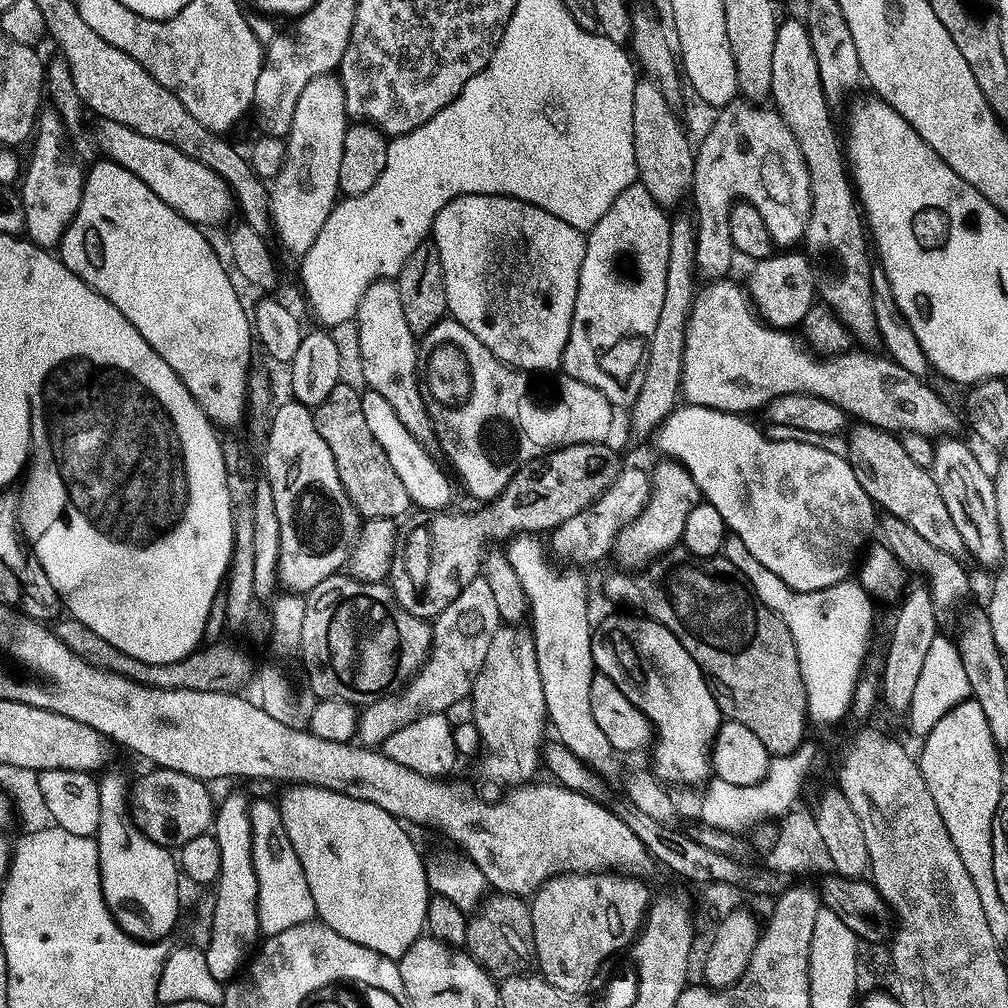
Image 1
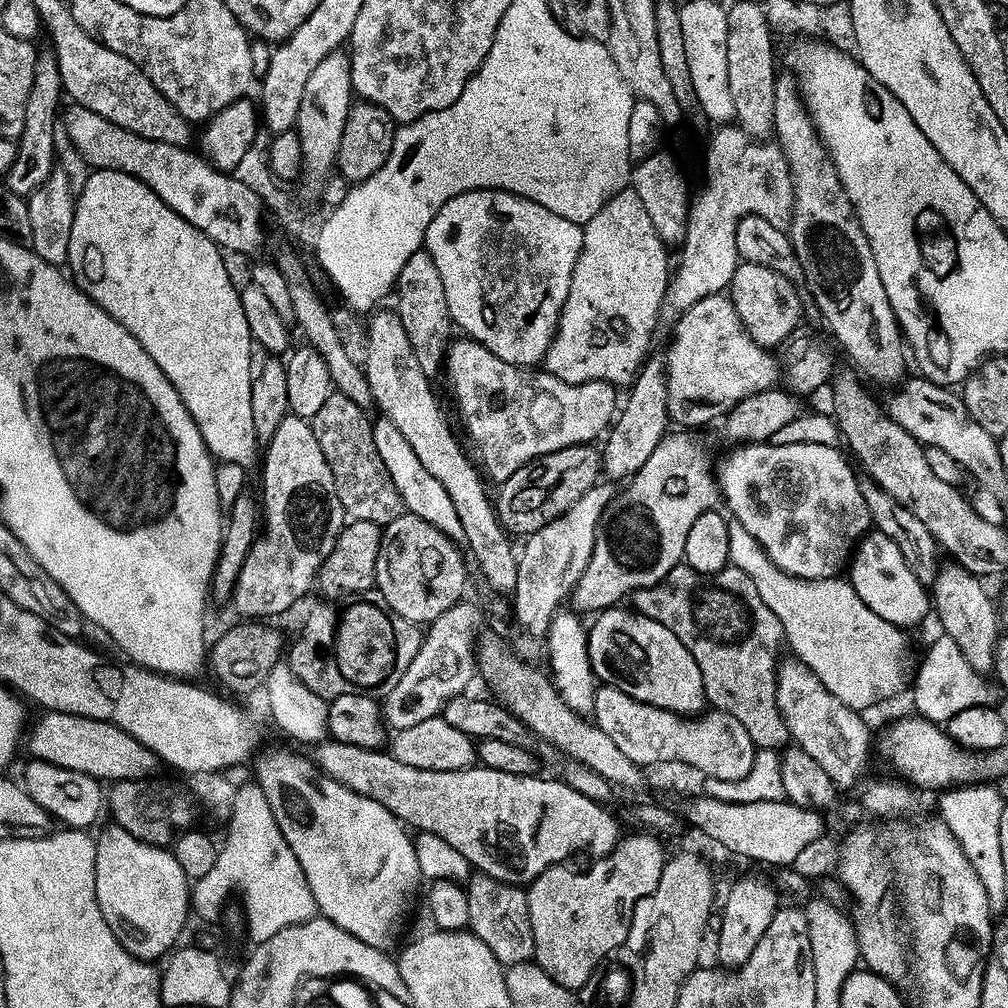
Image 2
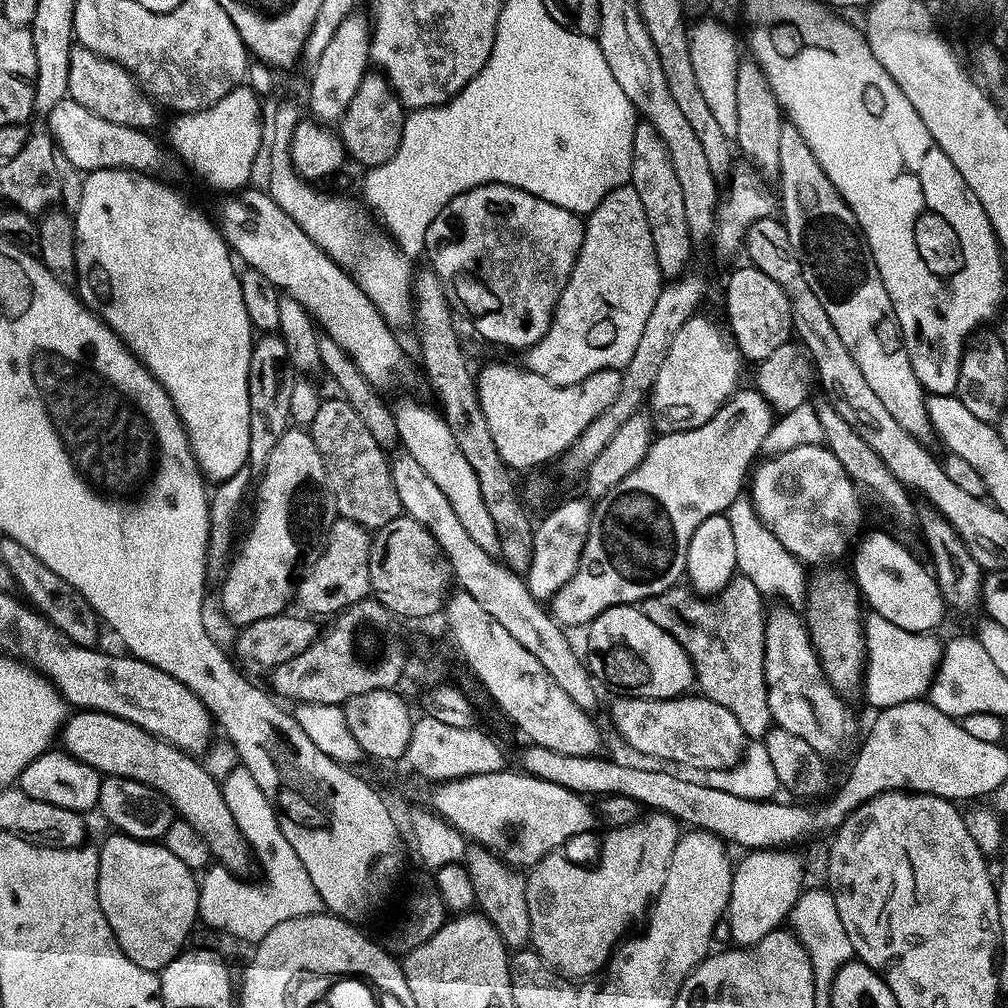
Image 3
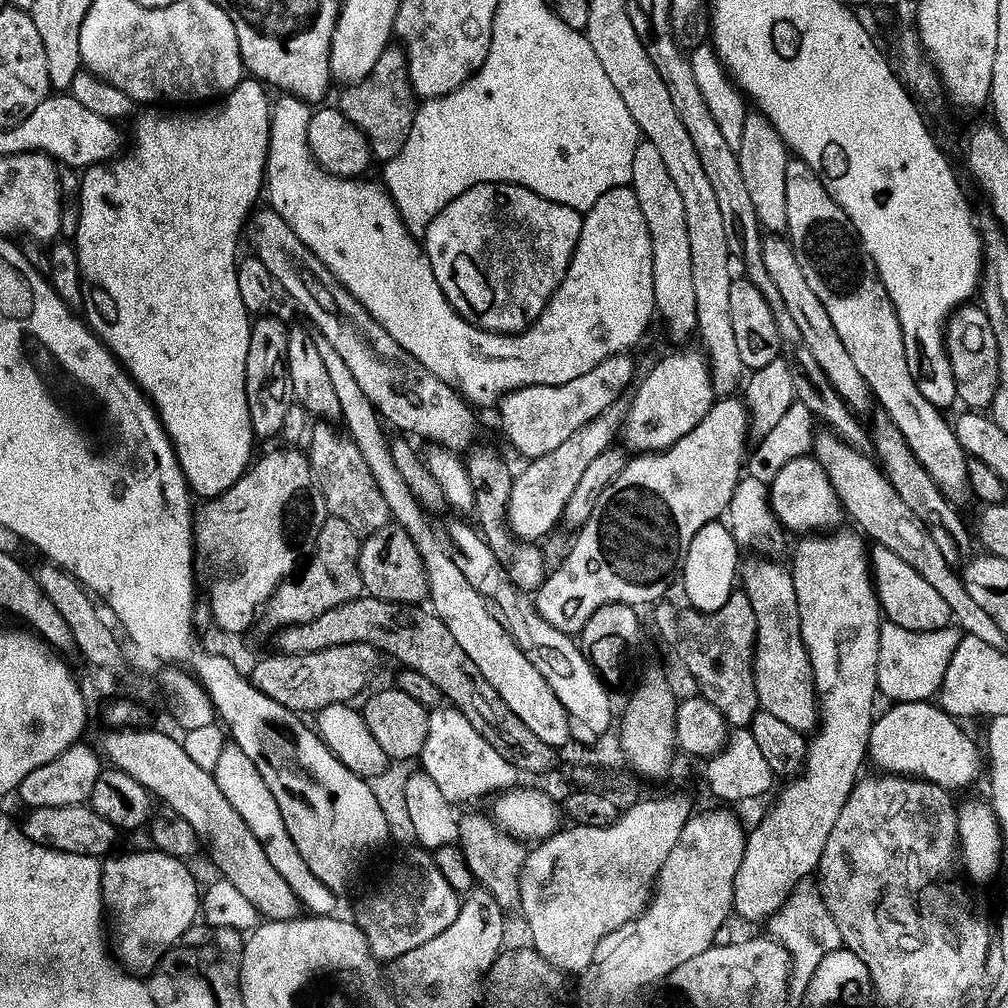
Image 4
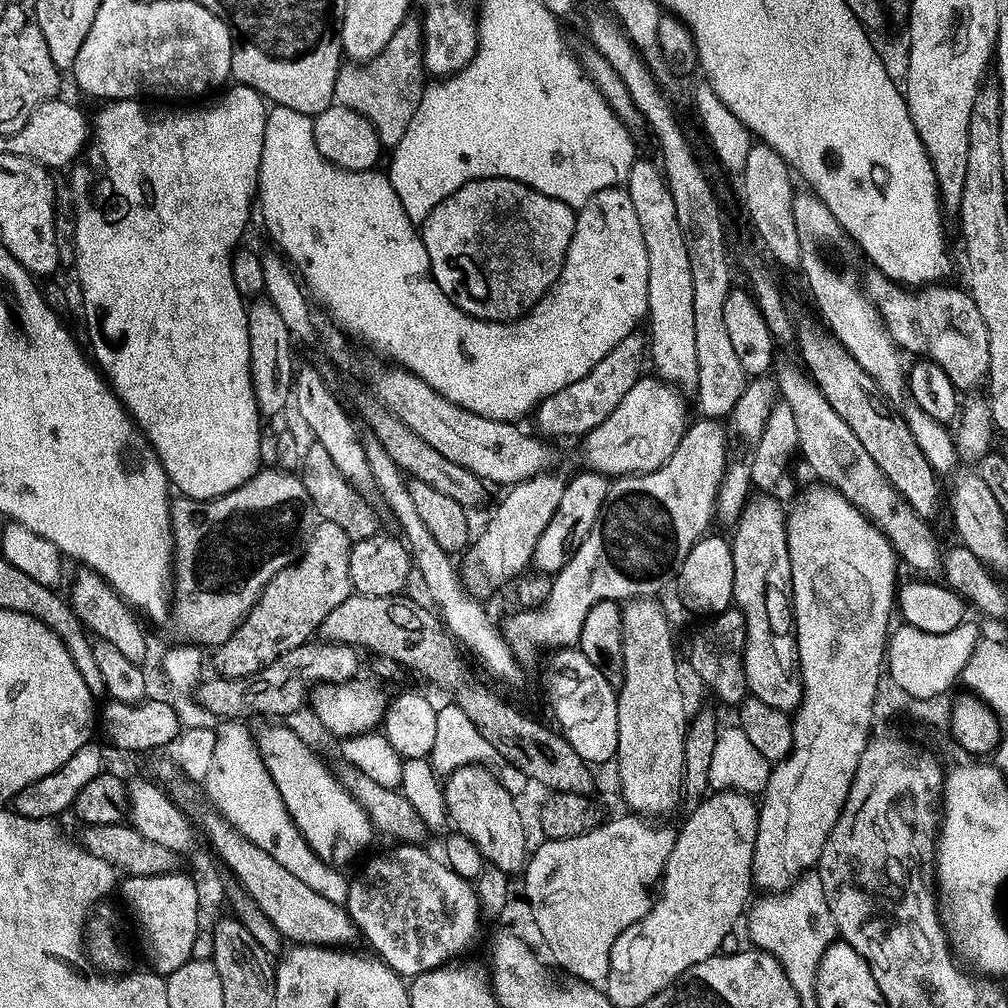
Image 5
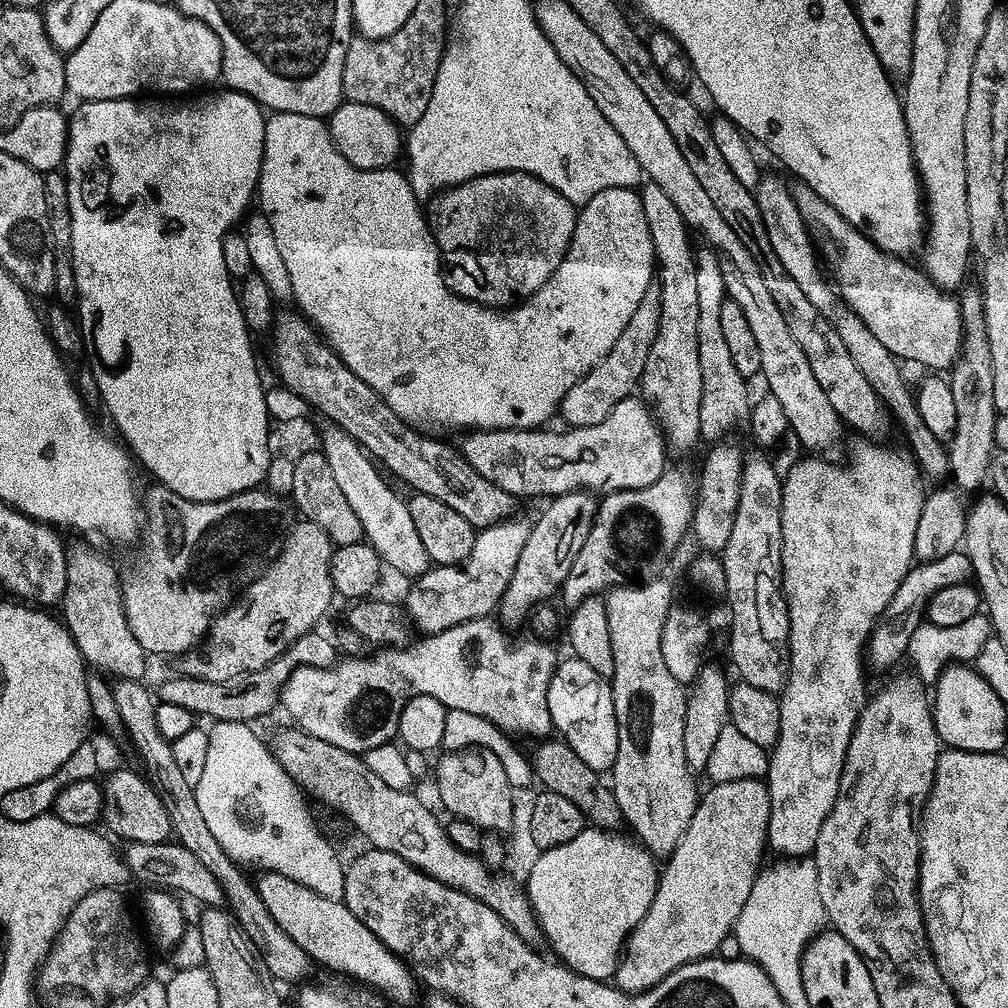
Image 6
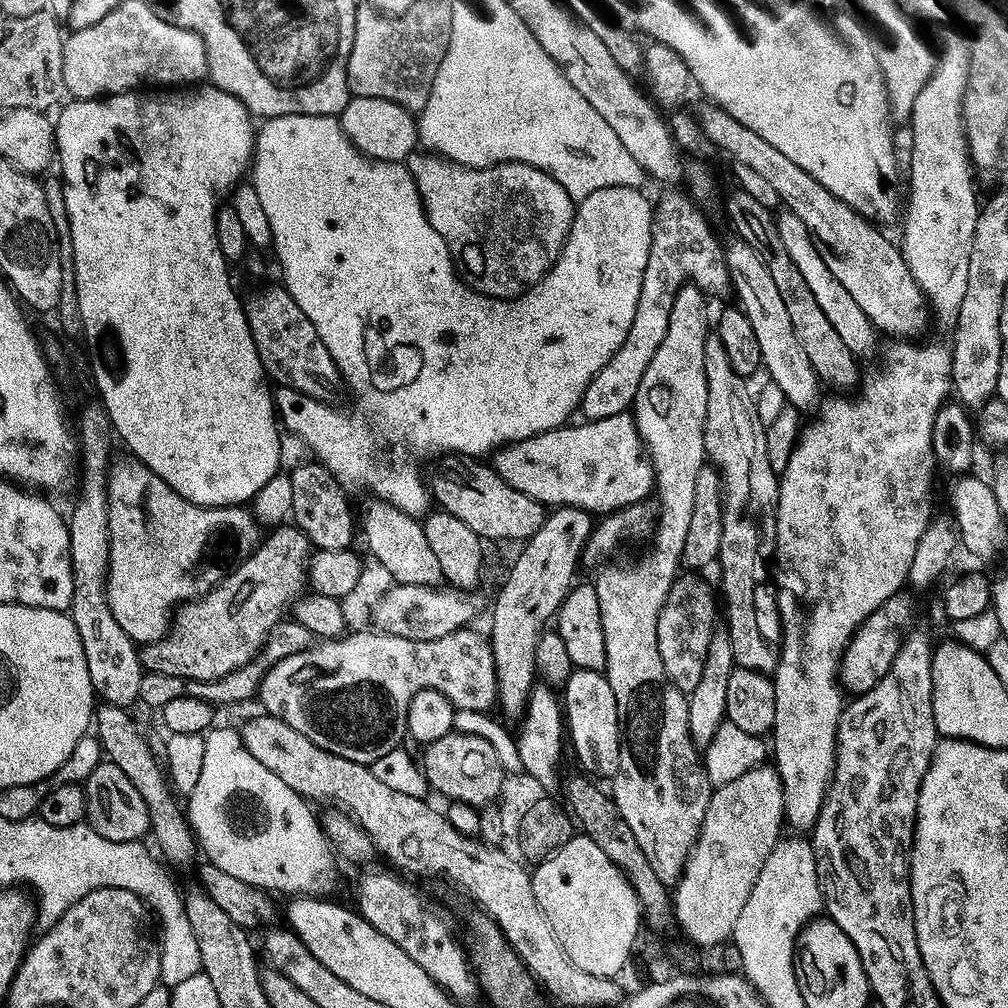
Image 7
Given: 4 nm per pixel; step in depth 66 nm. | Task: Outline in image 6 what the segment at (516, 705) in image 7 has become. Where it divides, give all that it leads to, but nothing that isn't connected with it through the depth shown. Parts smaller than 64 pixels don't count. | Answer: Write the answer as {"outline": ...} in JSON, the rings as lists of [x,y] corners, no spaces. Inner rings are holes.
{"outline":[[[587,490],[554,496],[545,504],[548,505],[544,513],[536,521],[531,521],[526,546],[522,546],[522,554],[518,554],[518,566],[514,566],[514,578],[510,578],[510,586],[500,599],[498,616],[505,625],[520,624],[523,620],[525,623],[537,605],[551,601],[548,599],[563,589],[574,566],[574,558],[578,558],[582,542],[596,521],[598,500]]]}

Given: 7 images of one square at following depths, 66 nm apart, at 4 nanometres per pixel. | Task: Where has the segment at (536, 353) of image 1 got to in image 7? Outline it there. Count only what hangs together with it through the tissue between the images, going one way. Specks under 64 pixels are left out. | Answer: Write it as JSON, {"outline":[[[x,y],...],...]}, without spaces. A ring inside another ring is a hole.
{"outline":[[[413,154],[408,157],[406,161],[407,170],[414,178],[416,188],[420,192],[420,199],[424,201],[424,212],[428,216],[430,226],[434,226],[434,230],[438,230],[438,234],[442,234],[442,238],[451,250],[455,263],[458,265],[468,287],[475,290],[475,292],[481,292],[483,296],[516,298],[527,292],[532,285],[537,284],[555,264],[561,250],[564,248],[564,241],[568,238],[568,232],[572,229],[572,219],[576,217],[577,205],[570,198],[570,194],[566,194],[566,190],[562,190],[562,186],[558,186],[558,182],[554,182],[554,178],[550,178],[550,174],[546,174],[529,164],[510,163],[495,164],[493,168],[466,168],[463,164],[445,160],[439,154],[420,155]]]}

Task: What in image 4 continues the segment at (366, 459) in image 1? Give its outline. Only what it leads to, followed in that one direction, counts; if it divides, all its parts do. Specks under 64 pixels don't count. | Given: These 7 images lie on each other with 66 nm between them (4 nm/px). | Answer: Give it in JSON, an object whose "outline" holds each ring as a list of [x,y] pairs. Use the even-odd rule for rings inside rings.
{"outline":[[[331,423],[311,425],[306,455],[329,513],[342,518],[342,522],[349,524],[358,534],[382,530],[390,524],[392,515],[386,506],[386,498],[382,498],[382,490],[378,490],[378,482],[374,482],[374,474],[370,474],[370,466],[366,466],[356,443],[343,435],[340,437],[328,424]]]}

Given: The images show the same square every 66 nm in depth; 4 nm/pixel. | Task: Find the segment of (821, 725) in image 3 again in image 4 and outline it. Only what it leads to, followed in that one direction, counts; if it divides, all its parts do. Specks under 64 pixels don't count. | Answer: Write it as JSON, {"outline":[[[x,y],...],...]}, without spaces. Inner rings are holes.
{"outline":[[[745,559],[742,590],[750,598],[750,606],[754,606],[756,653],[752,665],[759,711],[774,714],[774,718],[786,722],[786,726],[794,726],[794,730],[811,733],[818,724],[818,701],[812,667],[800,633],[798,598],[794,594],[791,571],[772,560]]]}

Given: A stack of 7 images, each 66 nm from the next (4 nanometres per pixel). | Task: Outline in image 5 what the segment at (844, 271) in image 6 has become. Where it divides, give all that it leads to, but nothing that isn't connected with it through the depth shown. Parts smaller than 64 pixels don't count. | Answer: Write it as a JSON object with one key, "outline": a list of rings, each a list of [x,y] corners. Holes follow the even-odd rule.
{"outline":[[[875,270],[863,273],[862,287],[872,299],[872,305],[880,311],[897,348],[905,353],[917,352],[917,357],[934,361],[939,368],[946,370],[946,378],[950,378],[961,393],[971,393],[987,381],[990,334],[986,334],[986,322],[982,322],[974,298],[963,287],[924,286],[919,290],[909,290]]]}

